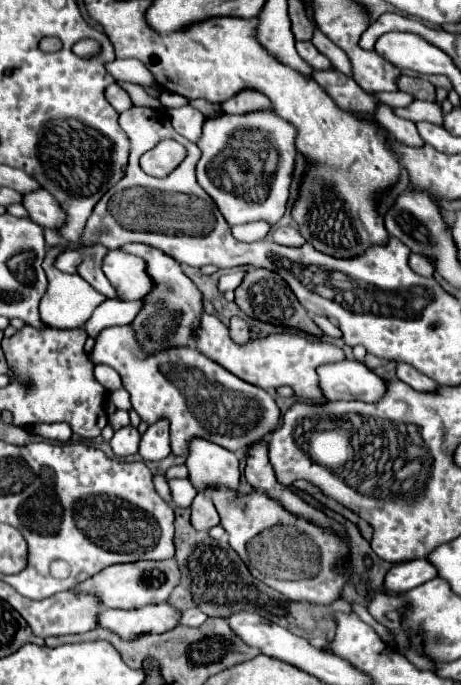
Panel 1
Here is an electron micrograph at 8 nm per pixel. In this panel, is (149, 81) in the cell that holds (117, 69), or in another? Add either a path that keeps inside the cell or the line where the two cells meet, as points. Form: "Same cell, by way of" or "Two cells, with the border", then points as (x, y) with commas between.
Same cell, by way of (132, 74)

